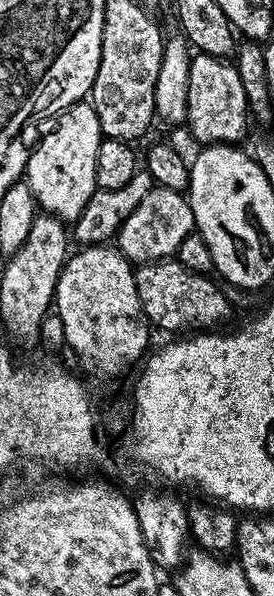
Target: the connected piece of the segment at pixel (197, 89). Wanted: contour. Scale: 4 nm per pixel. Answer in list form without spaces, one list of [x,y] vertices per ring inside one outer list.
[[[203,52],[191,55],[190,69],[188,70],[188,114],[185,127],[199,140],[199,145],[212,144],[237,145],[238,139],[246,132],[248,121],[248,105],[244,94],[244,82],[240,82],[237,64],[221,56],[209,56]]]

